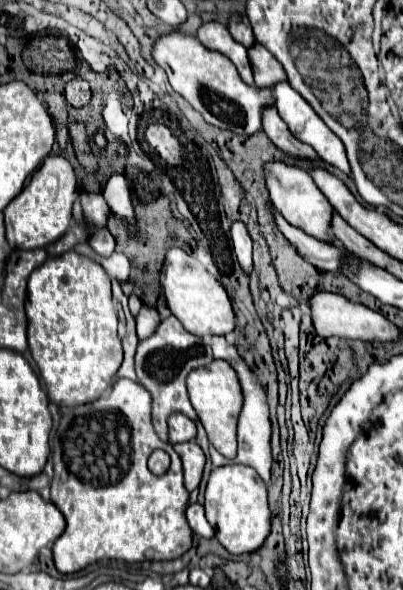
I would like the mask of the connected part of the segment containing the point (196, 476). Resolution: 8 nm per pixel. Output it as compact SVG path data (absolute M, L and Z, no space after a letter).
M194 441L180 443L174 449L178 451L178 455L182 459L182 465L184 465L184 485L186 485L188 491L194 491L202 481L206 455Z

